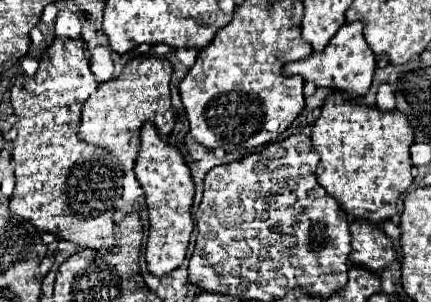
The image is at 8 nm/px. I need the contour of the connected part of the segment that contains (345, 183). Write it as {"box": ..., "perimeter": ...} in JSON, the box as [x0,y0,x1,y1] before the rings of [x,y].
{"box":[312,94,414,224],"perimeter":[[[330,94],[326,104],[322,106],[322,114],[312,128],[312,144],[320,156],[320,164],[316,168],[318,184],[332,196],[336,196],[342,210],[356,220],[366,220],[380,224],[390,220],[396,214],[396,202],[402,192],[406,192],[412,184],[412,160],[410,146],[414,142],[414,132],[408,118],[398,112],[382,112],[378,108],[358,106],[348,102],[342,94]]]}

